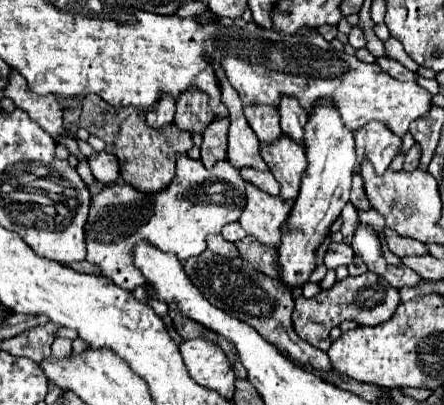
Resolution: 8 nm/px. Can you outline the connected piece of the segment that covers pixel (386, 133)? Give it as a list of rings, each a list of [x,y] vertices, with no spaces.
[[[377,121],[367,123],[361,131],[355,133],[357,163],[355,163],[353,173],[359,173],[359,167],[365,159],[373,165],[377,175],[383,175],[389,163],[393,161],[393,157],[397,155],[399,147],[401,147],[401,139],[393,135],[387,127],[383,127]]]

